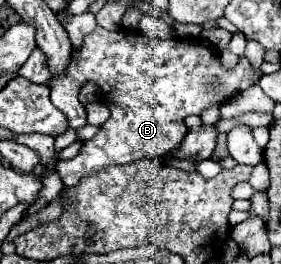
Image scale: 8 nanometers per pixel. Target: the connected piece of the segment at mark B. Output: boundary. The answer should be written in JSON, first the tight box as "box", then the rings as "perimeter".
{"box":[48,26,260,188],"perimeter":[[[98,26],[84,36],[80,48],[72,48],[66,70],[54,74],[48,82],[52,104],[60,110],[66,106],[66,88],[84,82],[94,82],[100,88],[100,100],[110,110],[110,118],[100,134],[84,142],[80,154],[72,160],[58,162],[64,186],[72,188],[82,178],[94,176],[108,166],[130,164],[176,150],[188,132],[184,124],[188,114],[204,112],[214,104],[220,106],[224,100],[230,102],[258,80],[260,74],[246,56],[228,68],[220,62],[220,56],[200,40],[158,40],[134,30],[106,30]]]}

